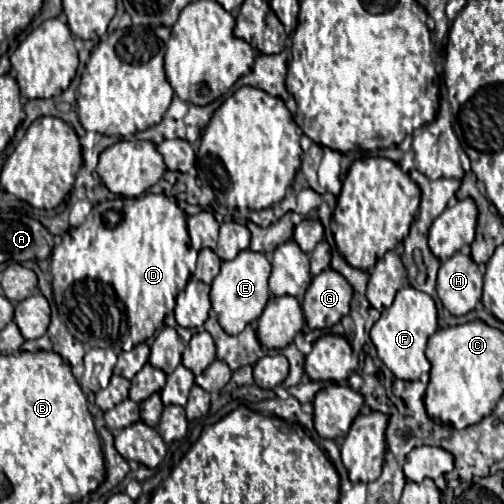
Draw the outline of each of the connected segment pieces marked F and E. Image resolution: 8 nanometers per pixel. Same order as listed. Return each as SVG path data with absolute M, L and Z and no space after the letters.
M402 288L396 298L394 304L382 312L380 320L372 326L370 330L370 338L378 350L378 358L384 362L384 366L388 370L392 370L392 374L400 380L420 380L422 374L430 372L430 362L424 354L426 350L426 342L428 336L432 336L438 328L436 322L436 304L434 300L416 290L416 288Z
M242 250L234 260L222 262L220 274L212 282L212 310L218 314L218 322L226 334L240 334L246 324L260 318L266 302L268 302L268 276L270 276L270 262L264 254Z

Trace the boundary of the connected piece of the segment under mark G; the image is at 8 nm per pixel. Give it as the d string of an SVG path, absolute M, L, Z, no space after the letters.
M332 268L324 270L324 274L312 278L312 284L302 300L306 324L318 330L332 328L342 320L342 316L348 314L350 300L352 286L346 282L346 278Z

